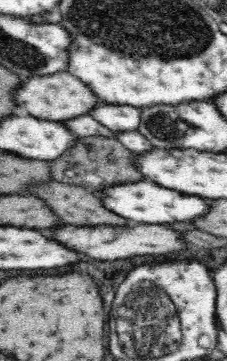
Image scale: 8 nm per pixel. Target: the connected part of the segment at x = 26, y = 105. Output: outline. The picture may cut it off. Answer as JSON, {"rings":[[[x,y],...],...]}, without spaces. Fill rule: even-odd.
{"rings":[[[66,71],[42,77],[32,77],[22,82],[17,92],[17,105],[24,108],[28,114],[54,122],[68,122],[84,115],[90,115],[98,105],[101,105],[102,97],[94,93],[90,85]]]}

